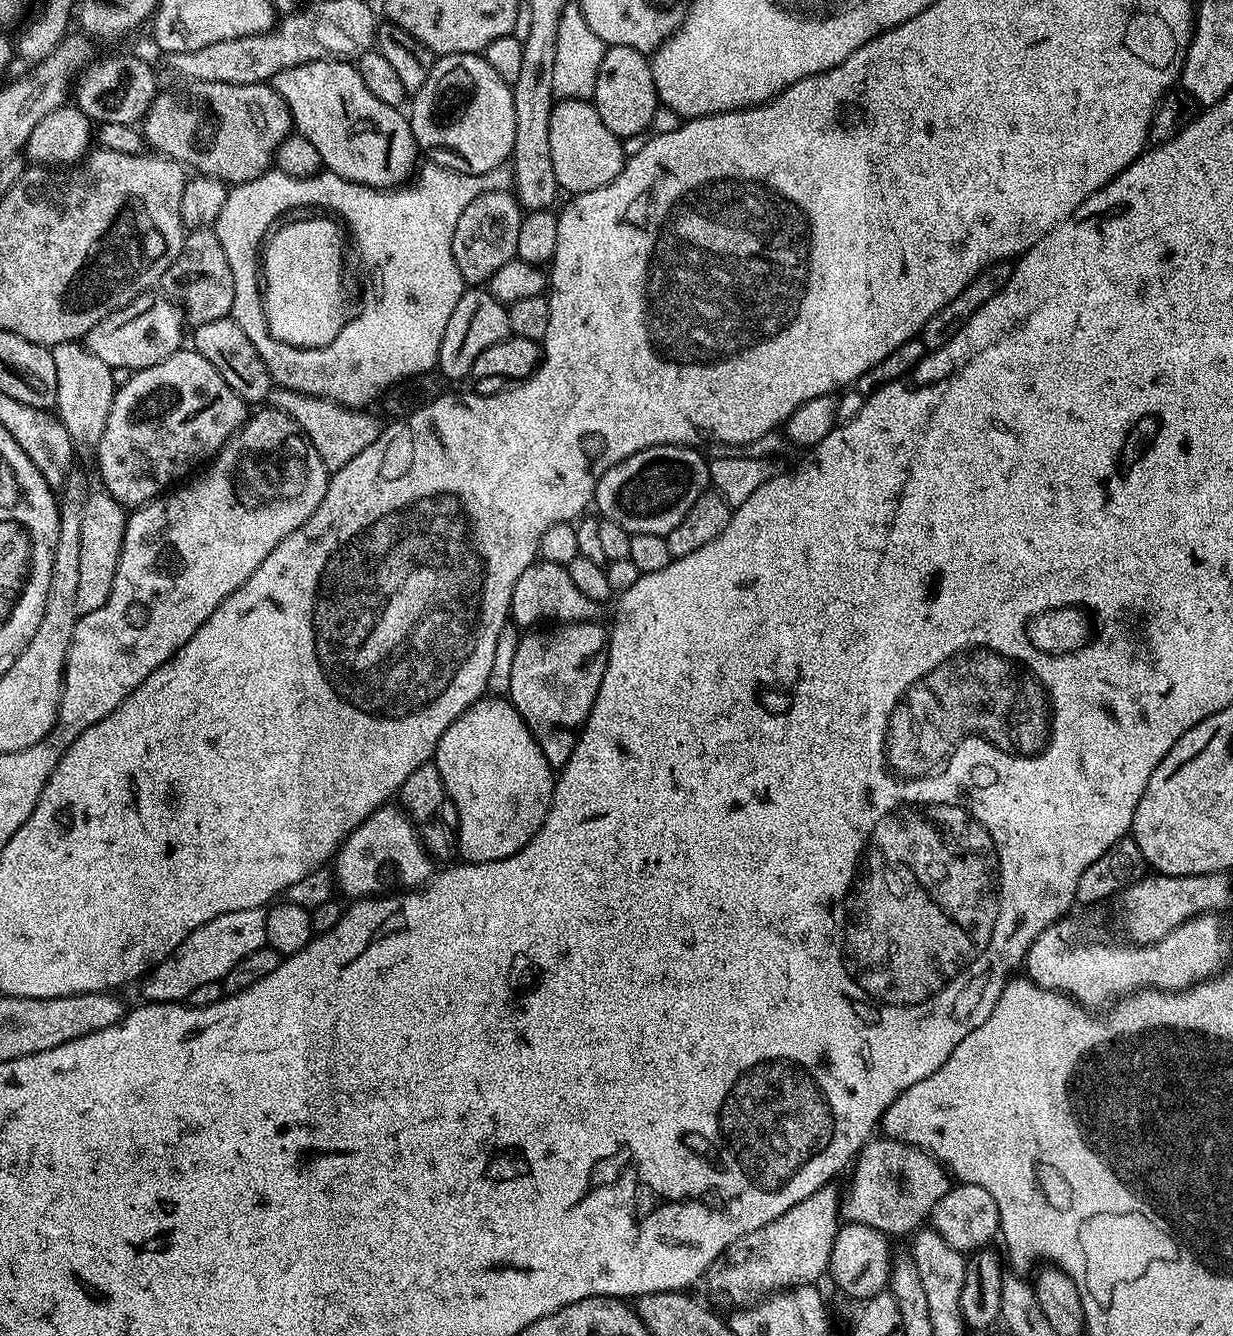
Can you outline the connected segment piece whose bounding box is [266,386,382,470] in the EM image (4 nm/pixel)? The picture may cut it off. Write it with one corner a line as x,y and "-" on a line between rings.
276,386
268,393
266,404
269,408
285,412
300,427
300,431
316,447
322,462
330,470
346,466
350,458
358,458
358,454
362,454
362,450
370,446
370,442
378,439
382,431
382,424
379,424
368,410
346,408
324,396
311,396
298,390

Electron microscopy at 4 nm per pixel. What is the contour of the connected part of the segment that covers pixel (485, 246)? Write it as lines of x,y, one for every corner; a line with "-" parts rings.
511,191
487,192
464,205
462,218
458,218
458,226
454,226
452,253
465,285
487,285
489,278
498,274
500,267
516,259
521,219
520,202

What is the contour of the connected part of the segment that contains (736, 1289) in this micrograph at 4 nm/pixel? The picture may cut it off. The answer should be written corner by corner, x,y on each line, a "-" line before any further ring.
819,1188
810,1198
774,1218
774,1222
738,1238
716,1261
714,1271
707,1277
709,1286
736,1304
732,1306
748,1306
773,1292
815,1285
816,1279
828,1272
834,1238
842,1227
842,1196
834,1189

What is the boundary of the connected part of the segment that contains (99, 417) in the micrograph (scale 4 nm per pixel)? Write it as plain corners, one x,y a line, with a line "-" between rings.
80,342
57,344
51,353
56,371
55,415
66,426
77,449
95,449
102,438
102,430
106,428
106,418
118,387
118,380
112,377
115,376
113,369
108,368
102,358
94,358
94,354
90,354

